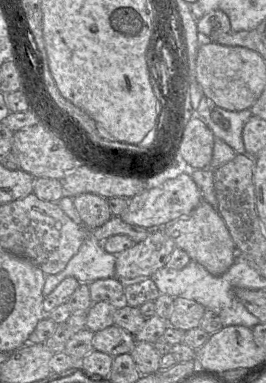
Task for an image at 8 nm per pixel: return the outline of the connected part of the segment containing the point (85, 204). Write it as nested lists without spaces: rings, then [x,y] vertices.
[[[94,193],[73,197],[73,204],[87,229],[100,227],[113,217],[107,199]]]

